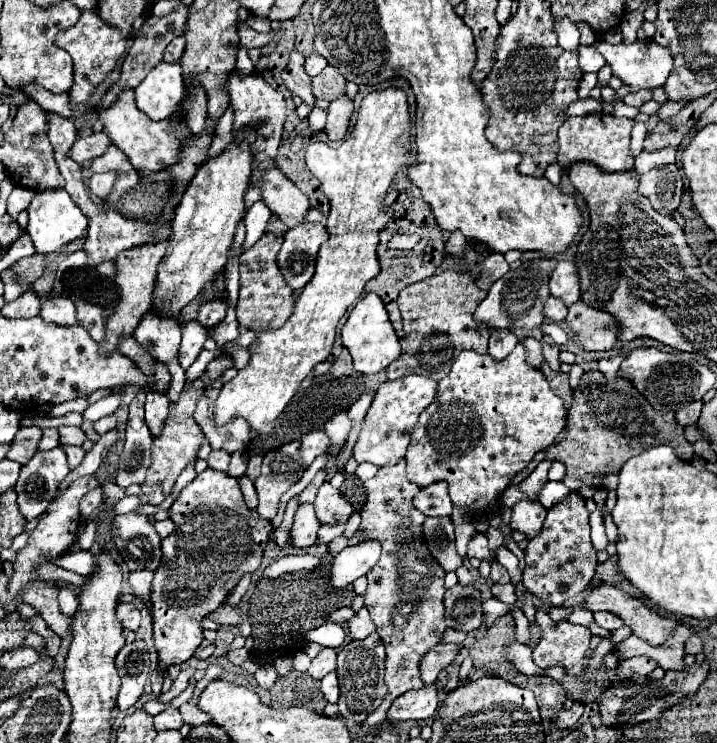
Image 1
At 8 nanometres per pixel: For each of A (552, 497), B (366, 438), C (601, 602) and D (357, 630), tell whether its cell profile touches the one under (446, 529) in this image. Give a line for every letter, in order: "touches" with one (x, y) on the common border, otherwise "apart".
A: apart
B: apart
C: apart
D: apart

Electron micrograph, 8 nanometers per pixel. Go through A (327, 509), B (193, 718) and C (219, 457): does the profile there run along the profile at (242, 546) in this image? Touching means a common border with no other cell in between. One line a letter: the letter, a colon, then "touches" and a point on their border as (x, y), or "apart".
A: apart
B: apart
C: touches (217, 469)

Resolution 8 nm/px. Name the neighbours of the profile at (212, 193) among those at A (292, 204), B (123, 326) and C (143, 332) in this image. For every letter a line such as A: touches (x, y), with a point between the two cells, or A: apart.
A: touches (250, 174)
B: touches (157, 274)
C: touches (161, 317)

